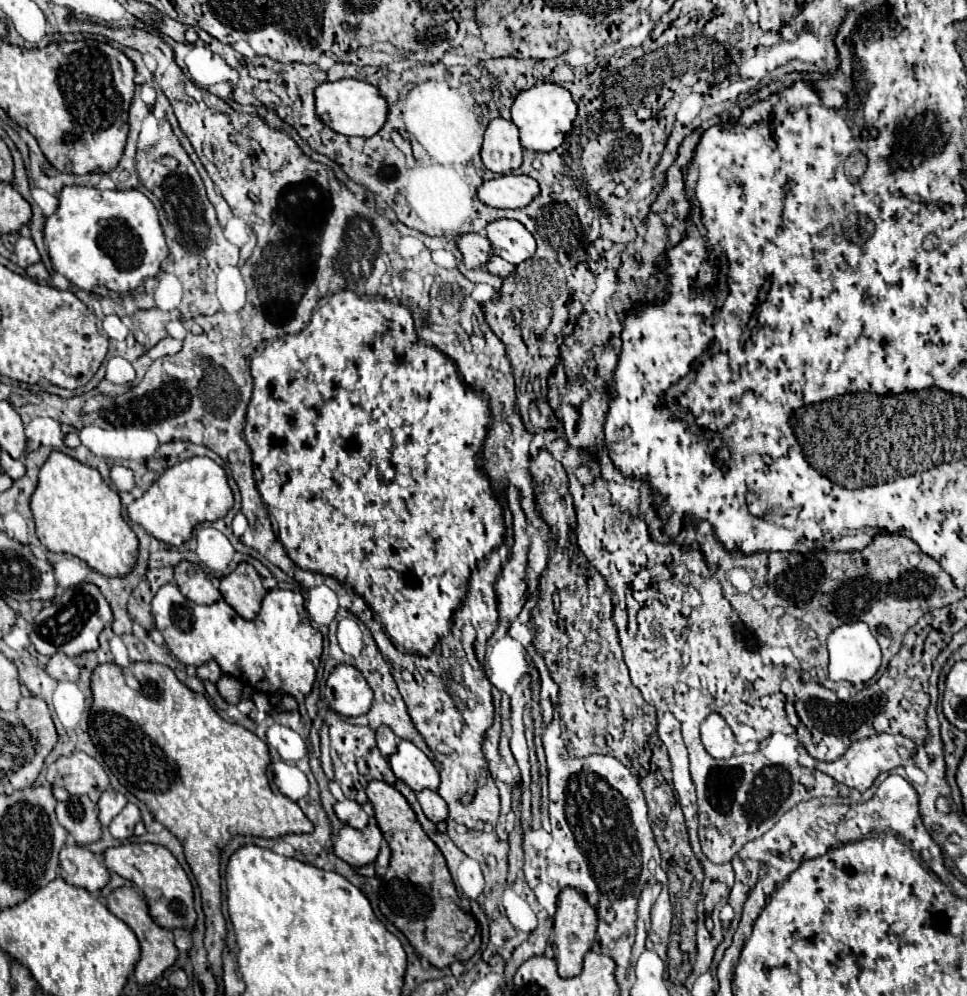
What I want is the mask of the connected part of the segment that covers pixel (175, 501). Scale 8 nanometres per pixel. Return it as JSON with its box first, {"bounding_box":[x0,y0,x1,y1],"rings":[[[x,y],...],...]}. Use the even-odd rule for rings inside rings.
{"bounding_box":[127,456,233,546],"rings":[[[195,456],[165,470],[165,474],[157,478],[151,488],[127,508],[127,514],[131,522],[139,524],[157,540],[169,546],[181,546],[191,538],[191,532],[197,524],[223,518],[231,510],[231,506],[233,492],[229,488],[223,466],[207,456]]]}

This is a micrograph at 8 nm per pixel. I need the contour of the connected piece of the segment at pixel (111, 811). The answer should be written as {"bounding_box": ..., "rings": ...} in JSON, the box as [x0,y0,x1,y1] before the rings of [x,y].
{"bounding_box":[99,788,127,826],"rings":[[[107,788],[99,798],[99,820],[101,820],[101,824],[107,826],[113,820],[113,816],[117,816],[125,808],[125,804],[127,804],[127,798],[121,792]]]}

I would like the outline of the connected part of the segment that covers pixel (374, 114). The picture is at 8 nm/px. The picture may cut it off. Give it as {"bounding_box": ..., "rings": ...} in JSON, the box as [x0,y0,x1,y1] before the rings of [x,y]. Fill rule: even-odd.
{"bounding_box":[315,78,387,136],"rings":[[[343,78],[337,82],[325,82],[315,90],[315,104],[317,104],[317,116],[327,124],[331,130],[345,134],[345,136],[375,136],[385,120],[387,120],[387,100],[379,92],[379,88],[353,78]]]}

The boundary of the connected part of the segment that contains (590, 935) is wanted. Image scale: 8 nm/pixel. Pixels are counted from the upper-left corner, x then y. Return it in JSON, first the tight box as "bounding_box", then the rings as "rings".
{"bounding_box":[555,888,597,978],"rings":[[[565,888],[557,900],[557,914],[555,914],[555,960],[559,966],[561,978],[573,978],[583,968],[583,956],[591,950],[597,934],[597,910],[587,902],[587,898],[577,892],[575,888]]]}

